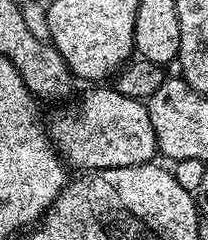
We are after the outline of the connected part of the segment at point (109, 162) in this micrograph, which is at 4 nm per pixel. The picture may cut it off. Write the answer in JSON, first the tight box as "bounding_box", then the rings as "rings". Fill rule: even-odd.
{"bounding_box":[47,85,158,172],"rings":[[[97,85],[74,107],[48,120],[47,134],[57,154],[74,172],[119,169],[154,162],[158,154],[155,129],[151,129],[149,108],[142,100],[123,97],[112,86]]]}

